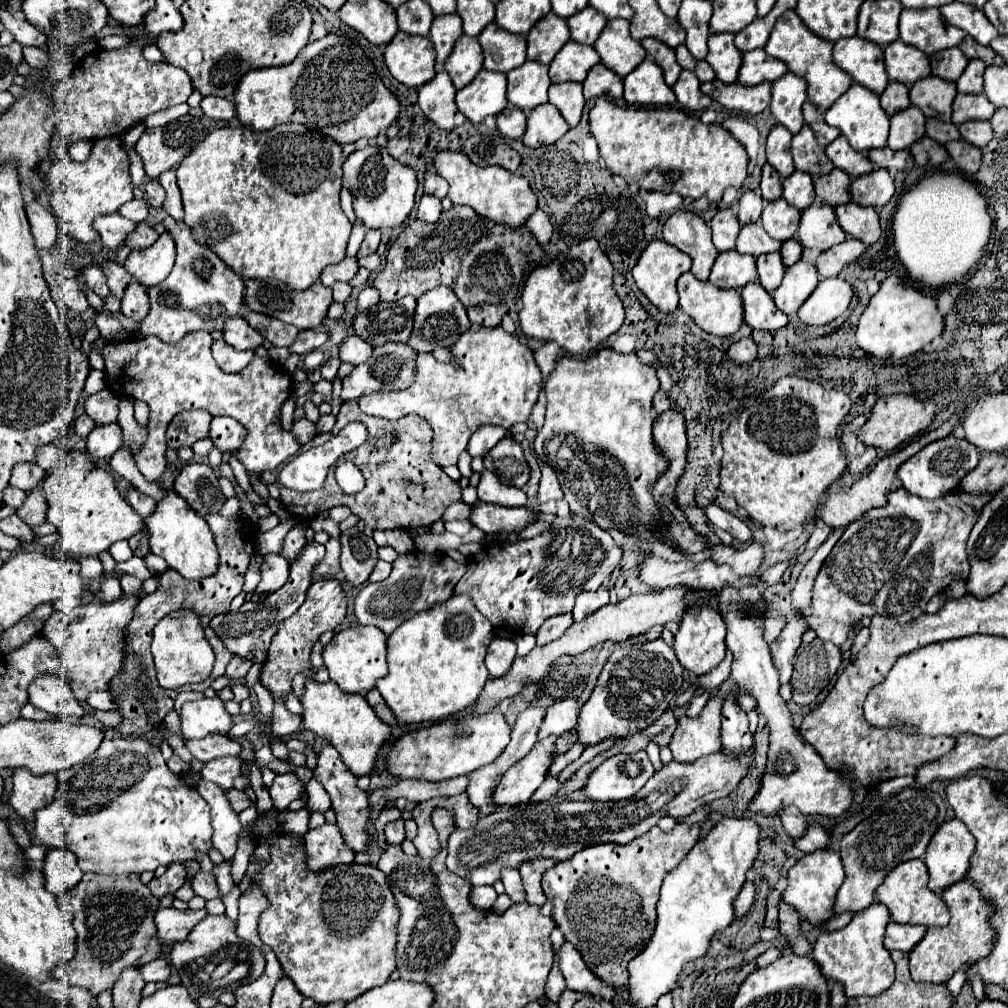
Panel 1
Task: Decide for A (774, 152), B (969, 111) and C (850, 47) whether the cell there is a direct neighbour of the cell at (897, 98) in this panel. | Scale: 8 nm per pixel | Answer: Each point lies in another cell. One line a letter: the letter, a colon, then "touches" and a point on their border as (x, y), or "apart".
A: apart
B: apart
C: touches (884, 89)

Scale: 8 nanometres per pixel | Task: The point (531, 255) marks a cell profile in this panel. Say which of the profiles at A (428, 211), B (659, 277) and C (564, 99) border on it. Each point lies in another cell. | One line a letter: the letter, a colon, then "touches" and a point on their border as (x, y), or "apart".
A: touches (430, 222)
B: apart
C: apart

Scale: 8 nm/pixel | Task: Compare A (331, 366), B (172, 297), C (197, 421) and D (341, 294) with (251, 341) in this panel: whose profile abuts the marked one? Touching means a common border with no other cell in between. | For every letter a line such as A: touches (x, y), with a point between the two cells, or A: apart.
A: apart
B: touches (229, 317)
C: apart
D: apart

